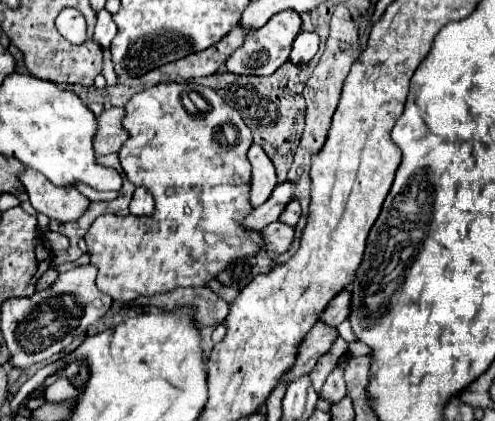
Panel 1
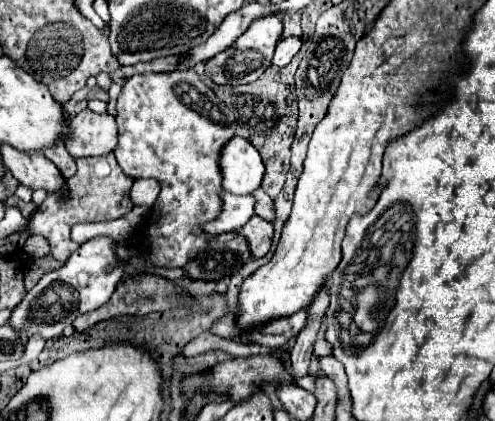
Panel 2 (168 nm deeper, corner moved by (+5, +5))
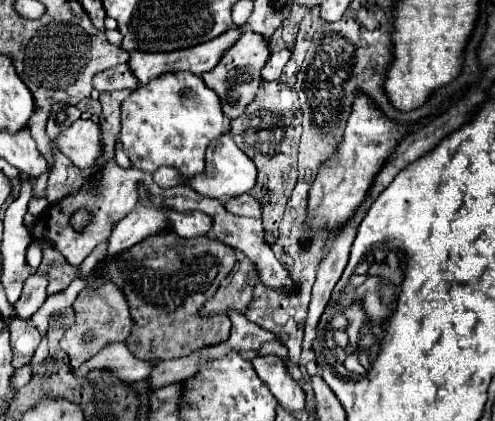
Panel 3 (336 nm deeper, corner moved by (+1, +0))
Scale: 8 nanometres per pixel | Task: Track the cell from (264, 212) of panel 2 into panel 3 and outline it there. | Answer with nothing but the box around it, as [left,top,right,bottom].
[223,195,263,217]

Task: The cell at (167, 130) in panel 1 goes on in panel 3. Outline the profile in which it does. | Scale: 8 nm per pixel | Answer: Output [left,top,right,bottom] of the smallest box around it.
[121,73,225,187]

